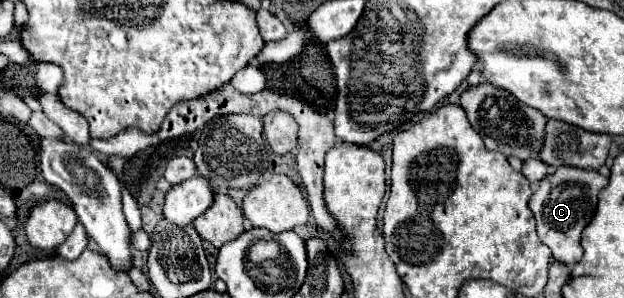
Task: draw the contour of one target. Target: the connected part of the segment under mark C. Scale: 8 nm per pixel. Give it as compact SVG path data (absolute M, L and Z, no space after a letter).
M562 166L552 170L534 190L534 194L528 200L528 206L532 208L532 214L536 218L536 232L552 252L552 258L574 266L582 258L582 246L580 246L580 234L592 220L596 212L596 194L608 184L608 178L598 174L596 170L582 170L582 168L570 168Z

